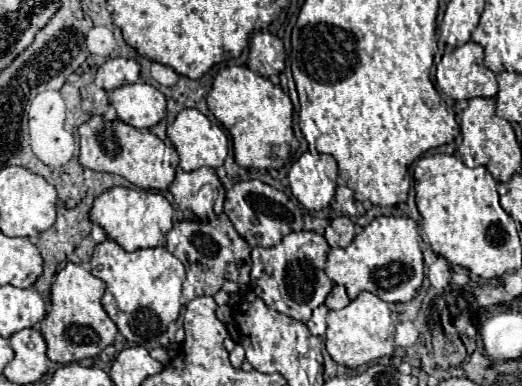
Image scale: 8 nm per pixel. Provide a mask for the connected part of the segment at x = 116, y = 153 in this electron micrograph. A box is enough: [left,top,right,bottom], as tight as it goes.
[80,116,179,190]

